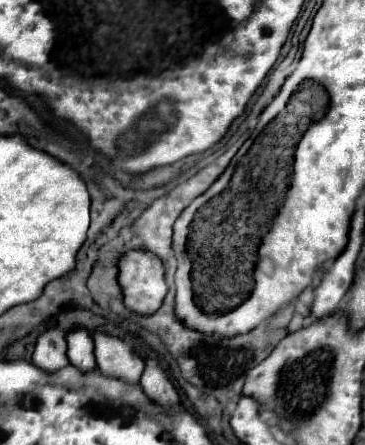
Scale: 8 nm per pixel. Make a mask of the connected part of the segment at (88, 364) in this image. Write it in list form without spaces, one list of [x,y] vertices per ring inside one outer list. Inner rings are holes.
[[[74,329],[66,335],[68,341],[68,359],[82,373],[90,373],[96,369],[94,359],[94,341],[86,329]]]

